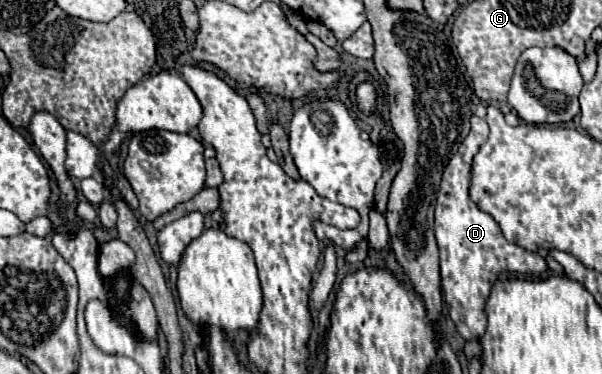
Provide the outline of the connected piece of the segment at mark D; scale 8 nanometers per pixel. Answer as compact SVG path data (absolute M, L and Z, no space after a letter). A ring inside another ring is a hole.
M470 118L470 134L458 148L458 152L448 162L440 190L436 194L436 220L434 234L440 248L440 268L442 268L442 292L450 312L452 322L464 340L478 340L486 330L486 312L484 304L490 294L492 284L496 282L496 274L500 272L520 272L520 274L542 274L546 270L546 262L540 254L528 252L518 244L508 242L502 236L496 220L482 212L470 200L470 170L472 158L480 150L480 146L488 140L488 124L484 118Z

